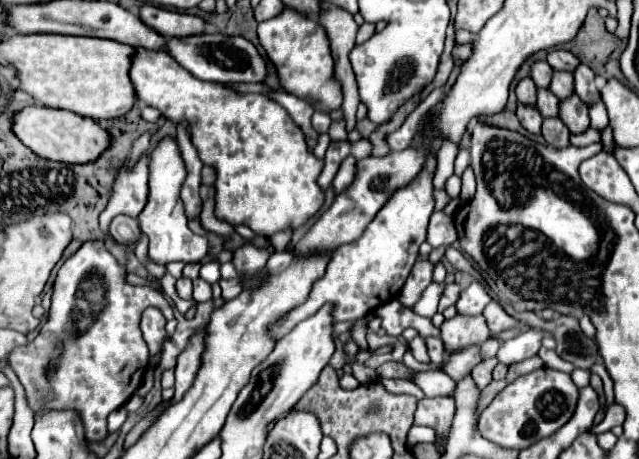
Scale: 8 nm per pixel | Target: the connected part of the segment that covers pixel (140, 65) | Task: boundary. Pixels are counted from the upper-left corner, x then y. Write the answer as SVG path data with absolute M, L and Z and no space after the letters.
M133 47L135 55L131 57L129 79L135 87L135 97L159 109L167 119L179 123L191 123L193 143L205 165L213 165L217 169L217 205L215 217L221 221L235 225L247 225L257 235L271 237L275 231L283 231L287 227L297 229L311 215L319 211L323 205L323 191L317 185L317 177L321 175L323 161L315 159L307 149L303 131L293 123L287 111L265 95L237 95L235 91L223 87L221 83L203 83L183 71L175 59L167 55L167 51L149 51L145 47Z

